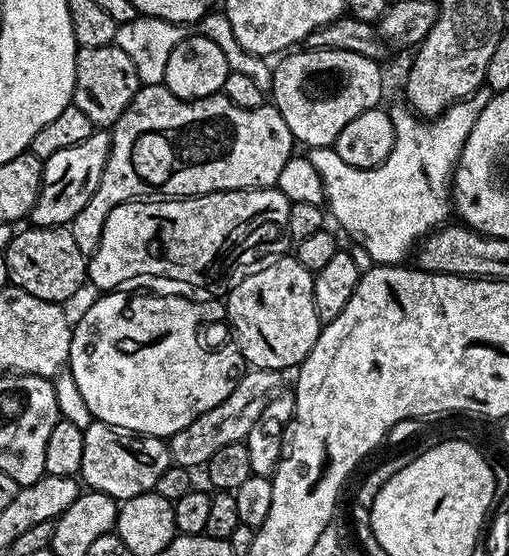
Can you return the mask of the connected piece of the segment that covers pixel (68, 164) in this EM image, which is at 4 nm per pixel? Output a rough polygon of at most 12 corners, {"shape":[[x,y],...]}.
{"shape":[[96,129],[41,166],[36,226],[66,227],[89,204],[111,151]]}

